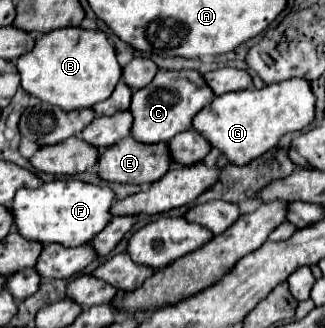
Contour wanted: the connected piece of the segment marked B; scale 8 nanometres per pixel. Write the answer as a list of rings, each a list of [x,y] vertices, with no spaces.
[[[60,28],[38,36],[34,48],[18,58],[16,68],[22,78],[22,88],[30,96],[62,110],[90,108],[96,102],[106,100],[122,76],[108,36],[100,30],[84,28]]]

